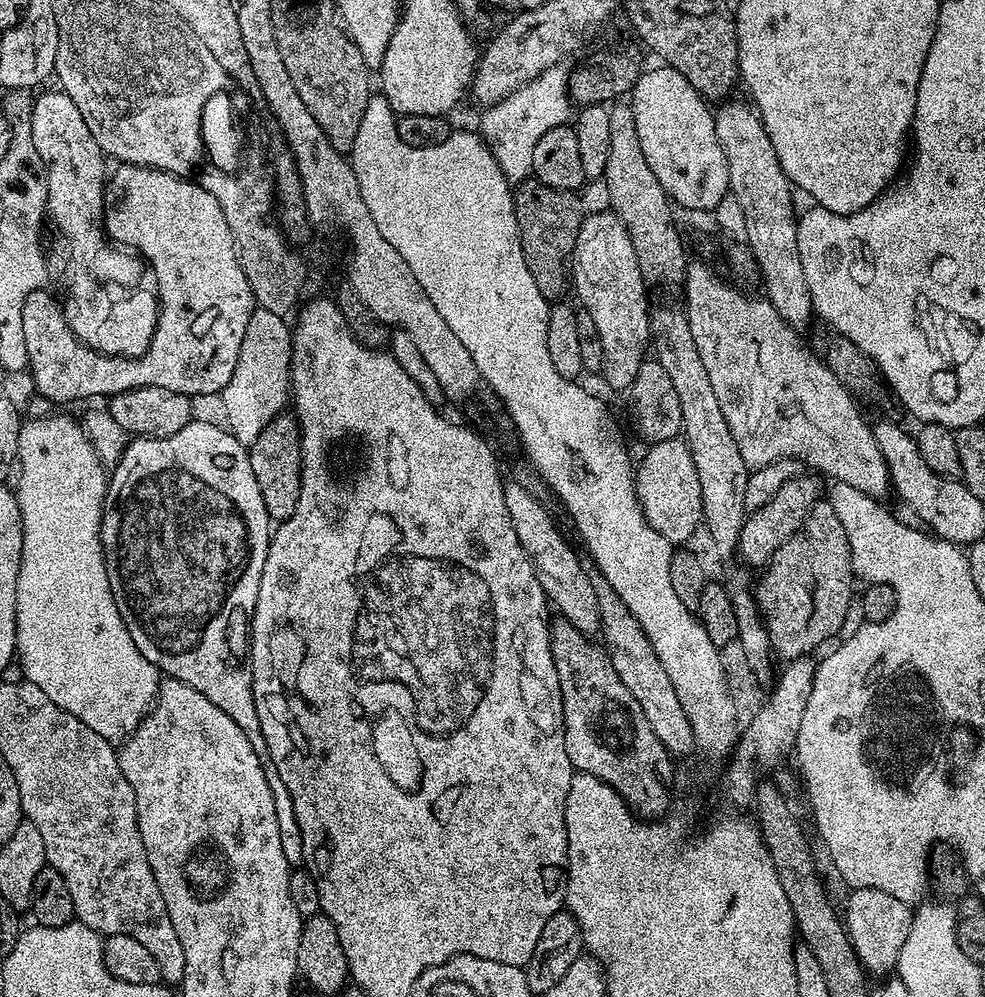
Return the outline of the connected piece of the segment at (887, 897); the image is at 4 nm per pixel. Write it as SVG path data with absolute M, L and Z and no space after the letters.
M854 888L847 894L848 901L845 902L844 908L842 904L844 929L848 932L865 973L873 977L880 976L876 978L895 973L902 946L906 946L906 934L910 934L913 909L906 902L894 898L894 894L886 894L886 890Z

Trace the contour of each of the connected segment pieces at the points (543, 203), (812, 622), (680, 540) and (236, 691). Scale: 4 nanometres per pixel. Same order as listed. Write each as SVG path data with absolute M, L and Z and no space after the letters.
M529 178L515 185L512 198L516 207L516 221L522 254L530 274L534 274L534 283L549 302L561 299L564 291L570 288L570 269L574 246L578 242L578 230L585 218L585 210L580 197L570 190L558 190L546 186L546 182Z
M821 498L816 501L816 505L808 511L804 525L790 539L782 542L782 546L778 546L762 575L764 577L761 578L760 585L755 585L754 595L764 618L764 625L768 627L772 651L779 659L781 656L781 661L796 660L800 656L815 653L814 650L819 644L826 643L831 636L836 638L841 635L840 627L846 608L854 599L854 573L846 530L842 530L842 521L838 519L838 514L834 511L834 506L830 506L828 499Z
M683 439L663 440L651 445L649 452L641 458L634 468L636 498L640 503L646 522L658 534L662 534L674 546L684 546L688 539L701 527L702 486L698 486L698 470Z
M197 419L195 423L182 426L182 430L178 430L178 434L170 434L170 438L150 438L142 436L139 438L129 439L128 445L124 448L124 453L120 456L120 461L116 464L116 469L111 469L108 478L108 493L104 495L104 513L100 519L100 545L104 551L104 565L108 571L108 581L110 582L110 590L114 594L114 602L118 606L118 614L122 614L122 622L126 622L126 630L130 630L130 638L134 638L134 646L138 646L138 650L142 654L142 658L146 658L155 668L162 670L165 677L181 680L190 686L194 686L194 690L198 690L198 694L206 694L206 698L210 702L214 702L214 706L218 706L222 710L222 714L230 714L230 718L234 718L234 722L238 722L238 726L242 726L242 730L246 734L246 738L250 738L250 746L254 746L254 754L258 754L258 762L262 762L262 770L266 774L266 782L270 782L270 794L274 794L274 814L278 814L278 834L282 838L282 854L286 854L286 862L290 866L300 866L304 862L304 851L302 850L302 830L298 830L298 818L294 814L294 802L290 798L290 794L286 790L286 786L282 783L282 778L278 778L278 770L274 766L274 762L270 758L270 754L266 750L266 738L262 738L262 722L258 722L258 710L254 706L254 690L252 689L252 670L250 667L250 625L252 622L252 612L256 609L258 602L258 586L262 578L262 564L266 562L266 554L268 553L268 541L270 539L270 521L266 504L262 502L262 490L258 490L258 482L254 478L254 470L250 470L250 458L248 457L248 448L243 444L239 444L233 436L226 430L222 431L219 423L211 424L208 420Z

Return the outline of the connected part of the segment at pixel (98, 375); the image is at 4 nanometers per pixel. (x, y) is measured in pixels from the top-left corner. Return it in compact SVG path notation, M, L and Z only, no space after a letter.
M117 163L115 167L104 186L104 231L117 245L135 249L151 275L152 272L156 275L154 287L159 308L152 341L140 356L107 356L96 352L72 333L61 301L57 297L55 300L44 288L34 290L34 294L22 302L22 338L28 359L27 371L32 372L36 383L35 395L56 405L88 400L91 396L111 398L142 386L162 386L162 390L174 390L189 398L215 397L226 382L230 382L230 374L234 374L246 322L250 322L250 314L258 307L236 257L226 214L222 214L222 206L218 206L214 194L207 192L195 179L137 164Z

